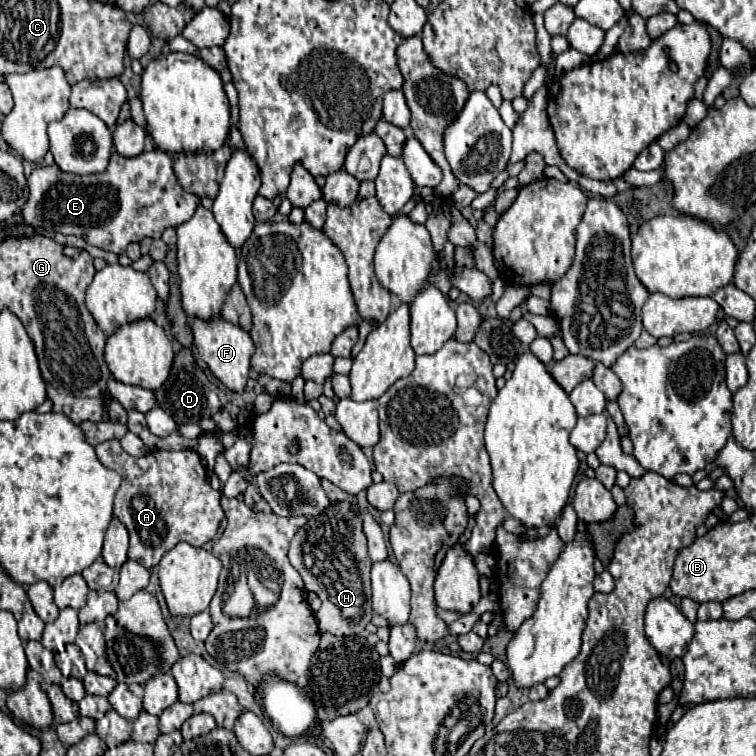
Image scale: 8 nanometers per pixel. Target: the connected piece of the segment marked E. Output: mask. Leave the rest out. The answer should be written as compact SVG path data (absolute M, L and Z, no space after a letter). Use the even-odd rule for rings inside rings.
M116 151L110 157L108 169L104 173L94 175L74 175L64 173L58 165L42 165L28 175L28 201L22 205L20 213L26 225L42 227L62 235L80 235L94 247L112 251L116 255L126 253L128 243L140 243L144 237L158 239L166 227L178 227L188 221L196 207L200 205L200 197L194 193L186 193L172 171L172 159L164 151L144 151L136 157L122 157Z

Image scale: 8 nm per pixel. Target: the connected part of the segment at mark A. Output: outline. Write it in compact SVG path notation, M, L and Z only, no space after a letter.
M114 439L96 445L96 455L106 469L112 469L122 477L122 485L114 499L114 515L130 533L128 559L150 569L180 541L204 547L216 537L220 521L224 519L220 507L222 493L210 487L206 469L194 449L150 451L142 457L132 457Z

